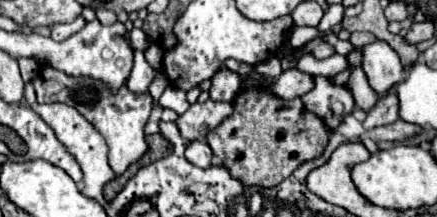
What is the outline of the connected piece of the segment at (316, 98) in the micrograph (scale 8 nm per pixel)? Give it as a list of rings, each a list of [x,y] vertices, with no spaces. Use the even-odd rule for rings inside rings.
[[[313,76],[313,90],[307,92],[301,100],[305,106],[305,112],[313,112],[317,114],[329,128],[333,128],[333,118],[327,118],[327,106],[331,100],[339,100],[343,102],[343,106],[347,108],[347,114],[353,112],[355,108],[355,100],[353,94],[347,86],[337,86],[333,84],[329,78],[325,76]]]

